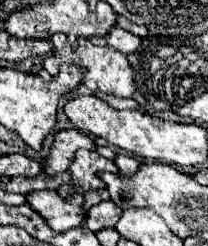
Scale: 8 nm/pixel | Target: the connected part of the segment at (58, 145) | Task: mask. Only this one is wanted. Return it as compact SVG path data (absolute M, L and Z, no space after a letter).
M62 130L56 134L56 140L52 144L52 150L44 162L44 172L48 176L54 174L64 174L70 170L70 164L74 162L74 154L86 148L90 152L96 152L96 144L92 138L88 138L86 134L78 132L78 130Z

